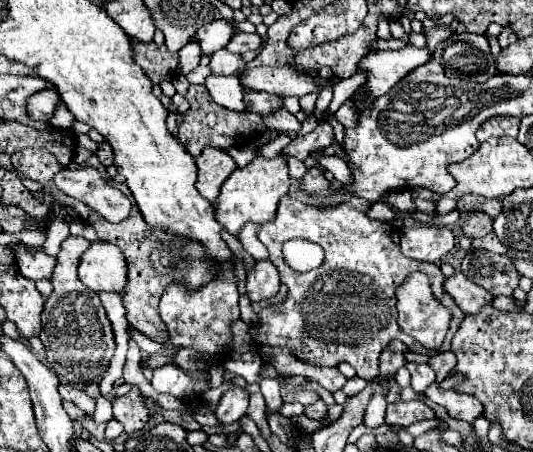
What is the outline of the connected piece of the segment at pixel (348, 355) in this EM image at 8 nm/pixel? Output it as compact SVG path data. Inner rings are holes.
M285 195L279 201L277 217L273 223L267 223L259 229L259 241L269 249L269 261L277 267L281 281L289 287L289 293L287 293L283 303L271 305L259 313L259 325L251 327L251 337L255 341L269 341L271 347L289 347L295 351L297 357L301 357L301 361L307 361L311 365L337 367L339 363L347 361L357 371L357 377L361 377L365 381L373 381L379 377L379 355L383 353L387 343L393 339L403 341L407 345L407 349L413 353L433 355L435 351L425 349L421 343L417 343L407 333L403 333L403 329L397 325L395 289L413 271L421 271L429 277L434 296L436 299L443 297L443 305L449 307L449 313L451 313L449 335L453 335L457 331L459 319L463 319L463 311L459 311L459 307L455 307L453 299L443 291L441 285L443 285L445 277L443 277L439 265L419 263L419 261L407 259L399 249L399 229L393 227L391 223L369 219L365 213L369 207L371 207L371 203L367 199L359 199L359 197L353 197L351 201L337 205L337 207L305 205L305 203L301 203L289 195ZM293 237L301 237L301 239L313 241L313 243L323 247L325 259L323 259L321 267L317 267L315 271L299 273L285 263L283 253L281 253L281 245Z

